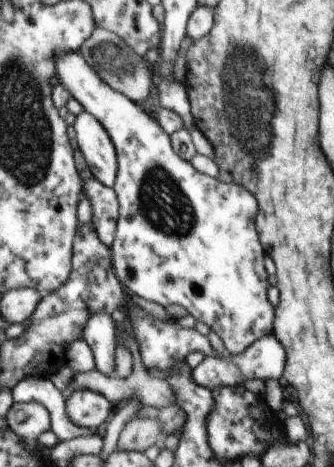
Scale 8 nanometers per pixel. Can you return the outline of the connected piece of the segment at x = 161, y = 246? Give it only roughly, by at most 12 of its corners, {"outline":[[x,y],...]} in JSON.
{"outline":[[81,52],[117,149],[112,269],[227,355],[273,335],[255,196],[203,174]]}

